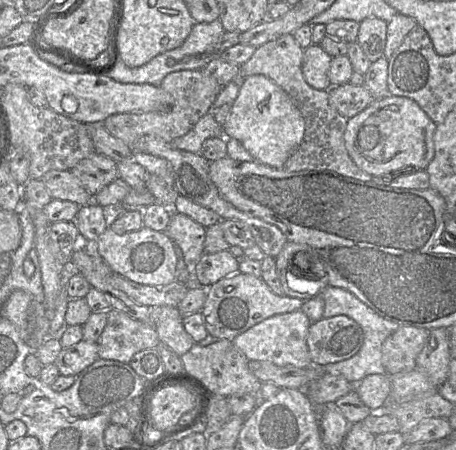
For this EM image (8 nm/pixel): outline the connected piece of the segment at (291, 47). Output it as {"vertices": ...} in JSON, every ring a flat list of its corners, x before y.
{"vertices":[[285,34,257,47,251,58,239,67,241,78,261,74,276,83,293,99,304,118,303,140,288,158,284,169,289,172,330,170,360,181,371,181,373,176,354,163,345,147,344,132,348,118,343,117,330,106,328,90,314,89,304,79,303,53,304,49,296,42,293,34]]}

